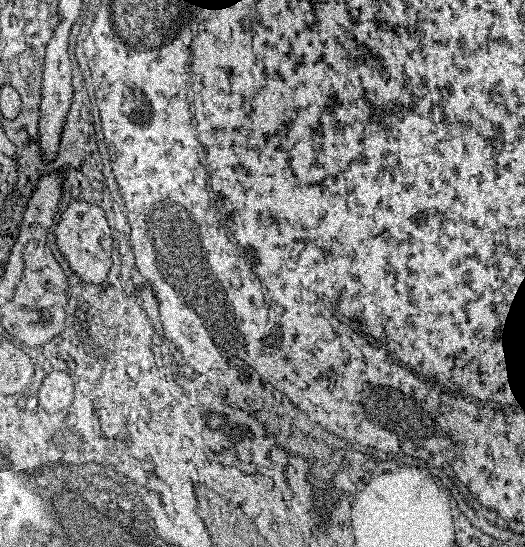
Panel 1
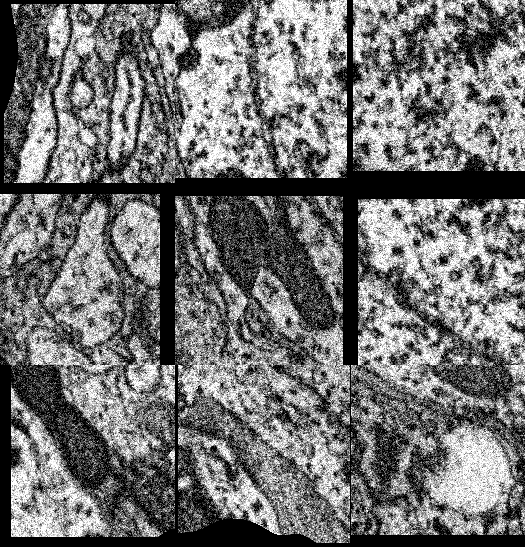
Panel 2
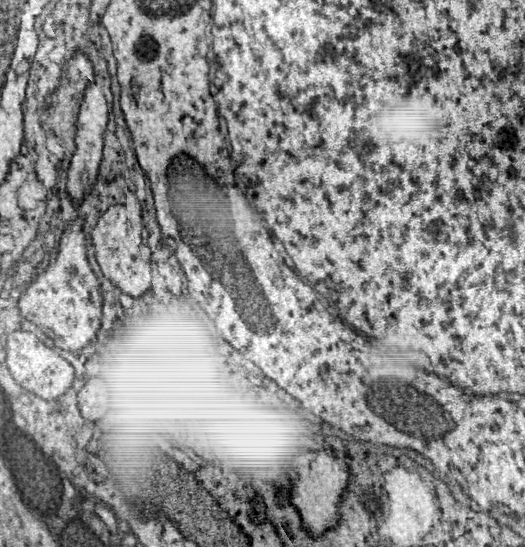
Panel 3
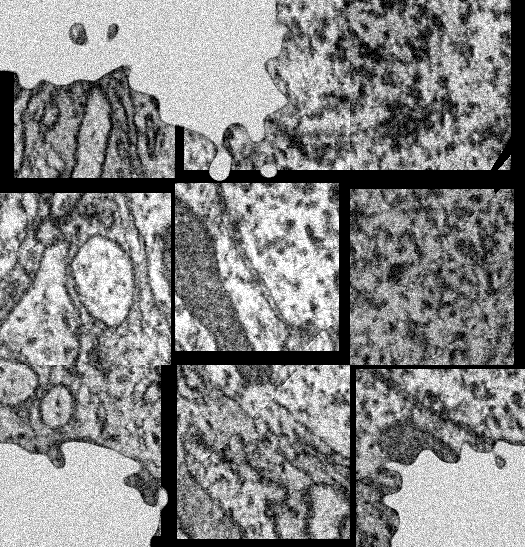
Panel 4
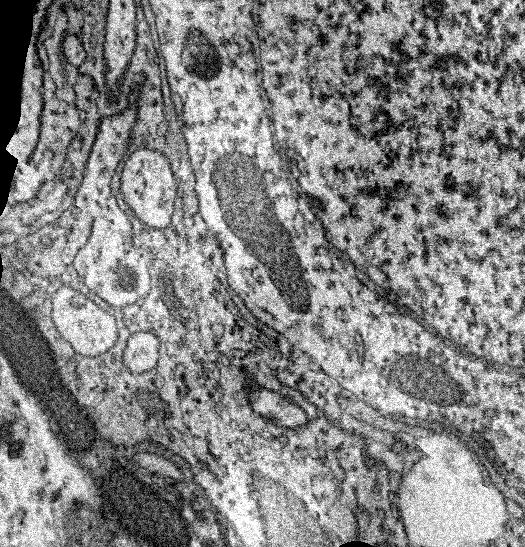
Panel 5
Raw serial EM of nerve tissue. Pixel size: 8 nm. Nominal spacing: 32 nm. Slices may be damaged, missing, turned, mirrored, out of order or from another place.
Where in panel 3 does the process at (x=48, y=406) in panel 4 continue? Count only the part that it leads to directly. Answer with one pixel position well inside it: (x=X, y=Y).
(x=94, y=398)

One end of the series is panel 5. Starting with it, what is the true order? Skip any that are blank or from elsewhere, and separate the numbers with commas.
5, 1, 2, 4, 3

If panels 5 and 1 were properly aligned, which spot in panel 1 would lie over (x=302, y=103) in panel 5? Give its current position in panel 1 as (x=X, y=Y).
(x=237, y=155)

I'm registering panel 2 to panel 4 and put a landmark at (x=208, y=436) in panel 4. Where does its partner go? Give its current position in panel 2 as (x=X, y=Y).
(x=285, y=365)

